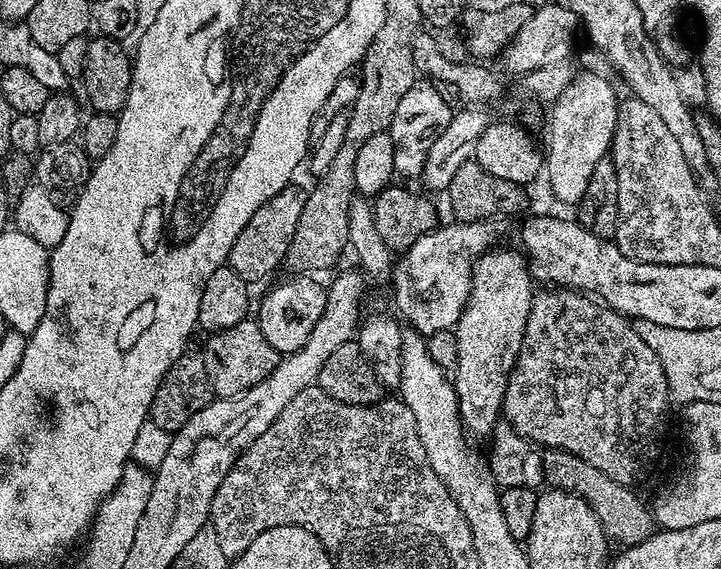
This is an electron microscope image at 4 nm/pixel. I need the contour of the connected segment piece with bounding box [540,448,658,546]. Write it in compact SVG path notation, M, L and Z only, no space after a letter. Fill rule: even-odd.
M544 448L540 452L540 458L544 484L549 489L557 488L563 492L569 492L587 502L590 510L594 510L604 535L609 541L616 543L617 540L620 546L637 544L657 531L658 525L652 519L651 507L647 503L643 504L631 492L633 489L629 485L619 484L614 478L602 474L602 470L590 466L590 462L582 462L578 454L570 454L561 448Z

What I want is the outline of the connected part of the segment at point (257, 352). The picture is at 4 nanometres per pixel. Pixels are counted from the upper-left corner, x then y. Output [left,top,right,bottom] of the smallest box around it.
[204,318,280,399]

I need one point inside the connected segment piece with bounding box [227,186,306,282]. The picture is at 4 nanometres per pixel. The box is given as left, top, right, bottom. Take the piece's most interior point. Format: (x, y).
(265, 240)

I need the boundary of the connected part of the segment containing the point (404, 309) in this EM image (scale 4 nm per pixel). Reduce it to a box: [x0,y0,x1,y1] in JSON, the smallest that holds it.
[390,220,497,338]

